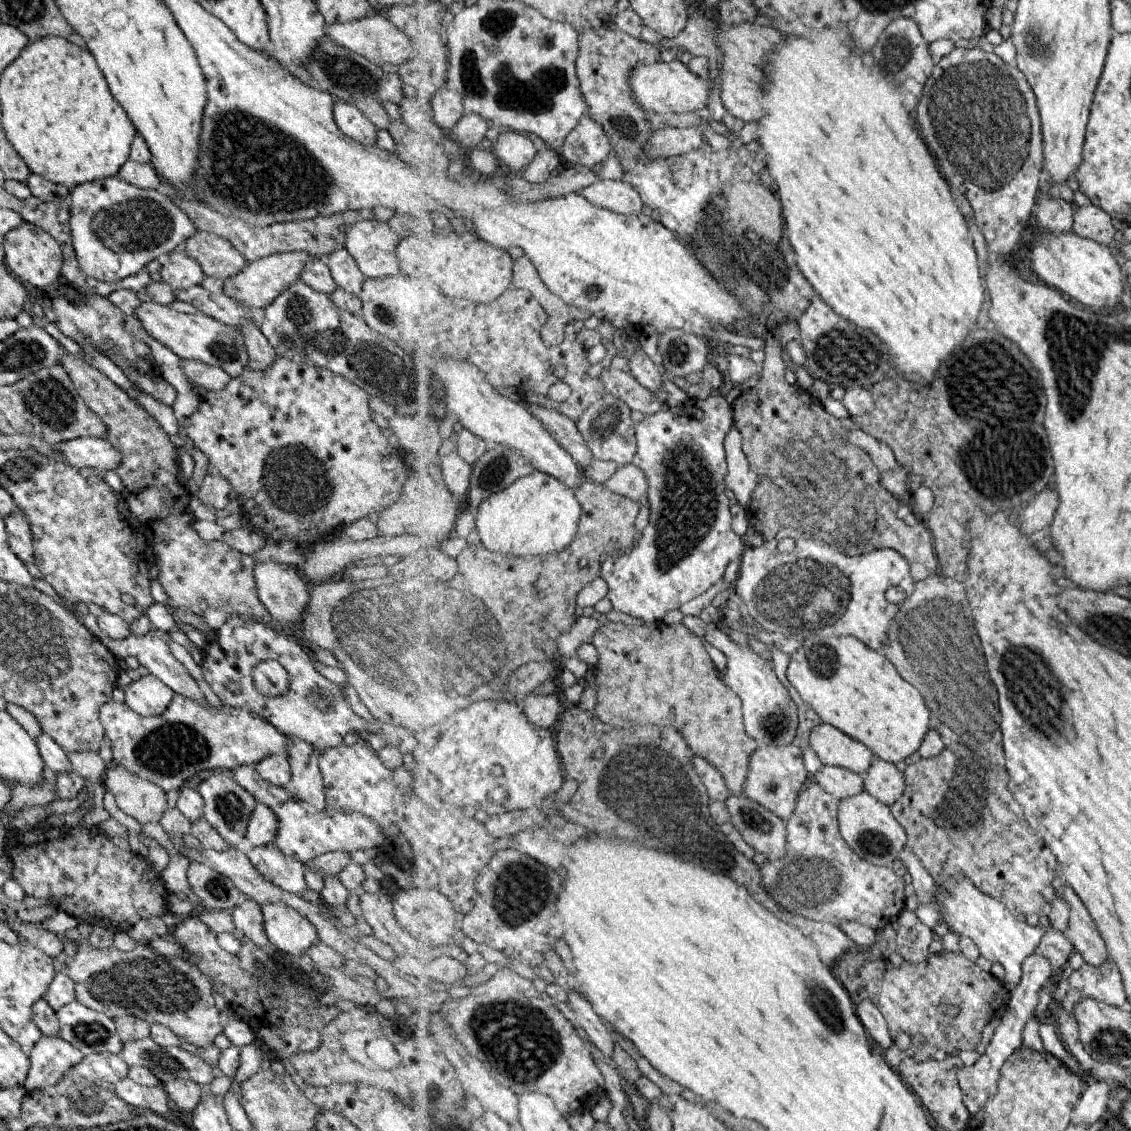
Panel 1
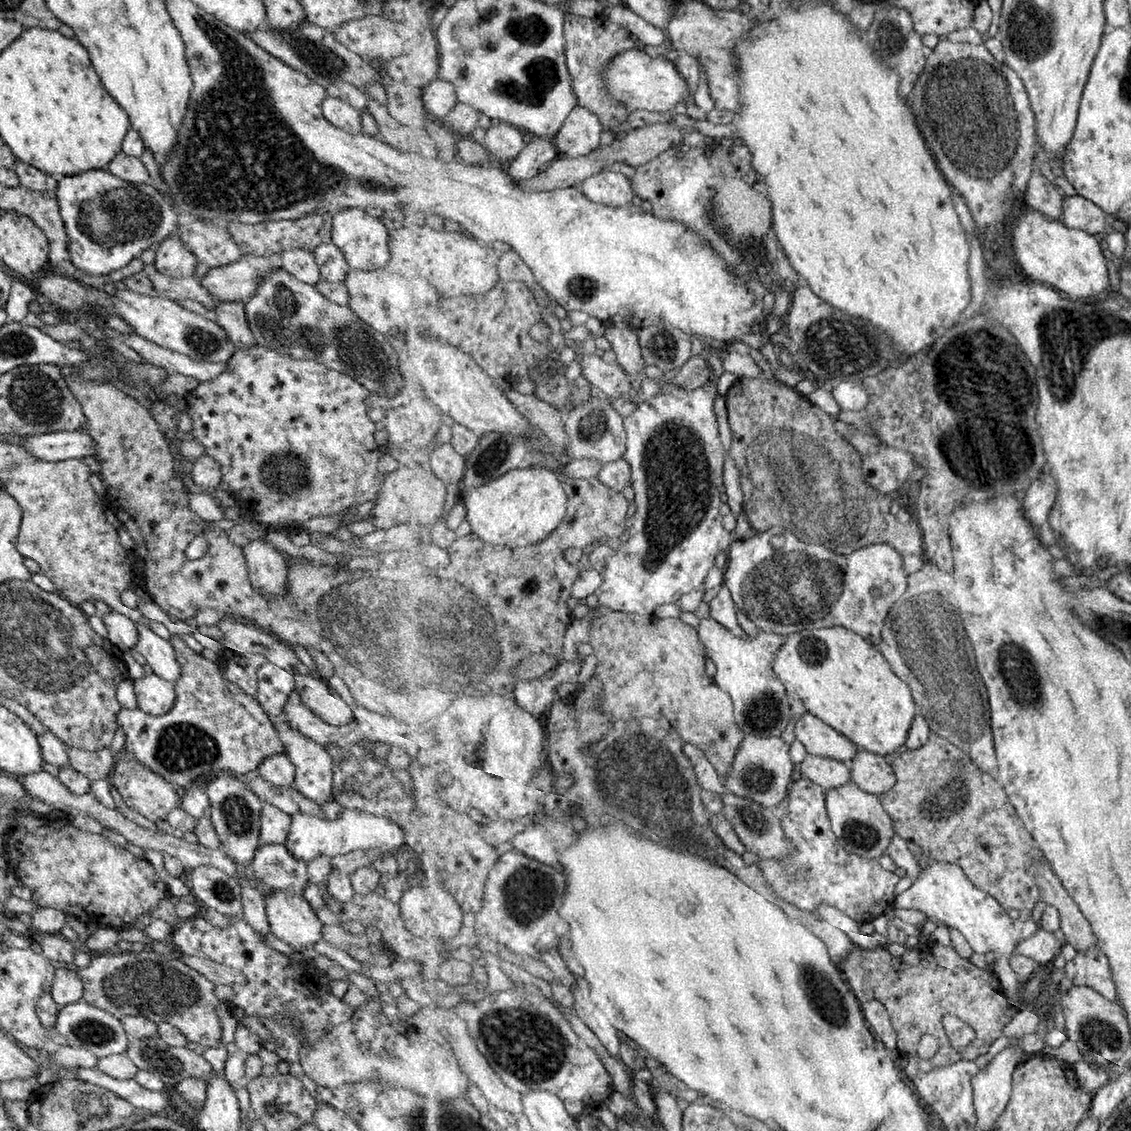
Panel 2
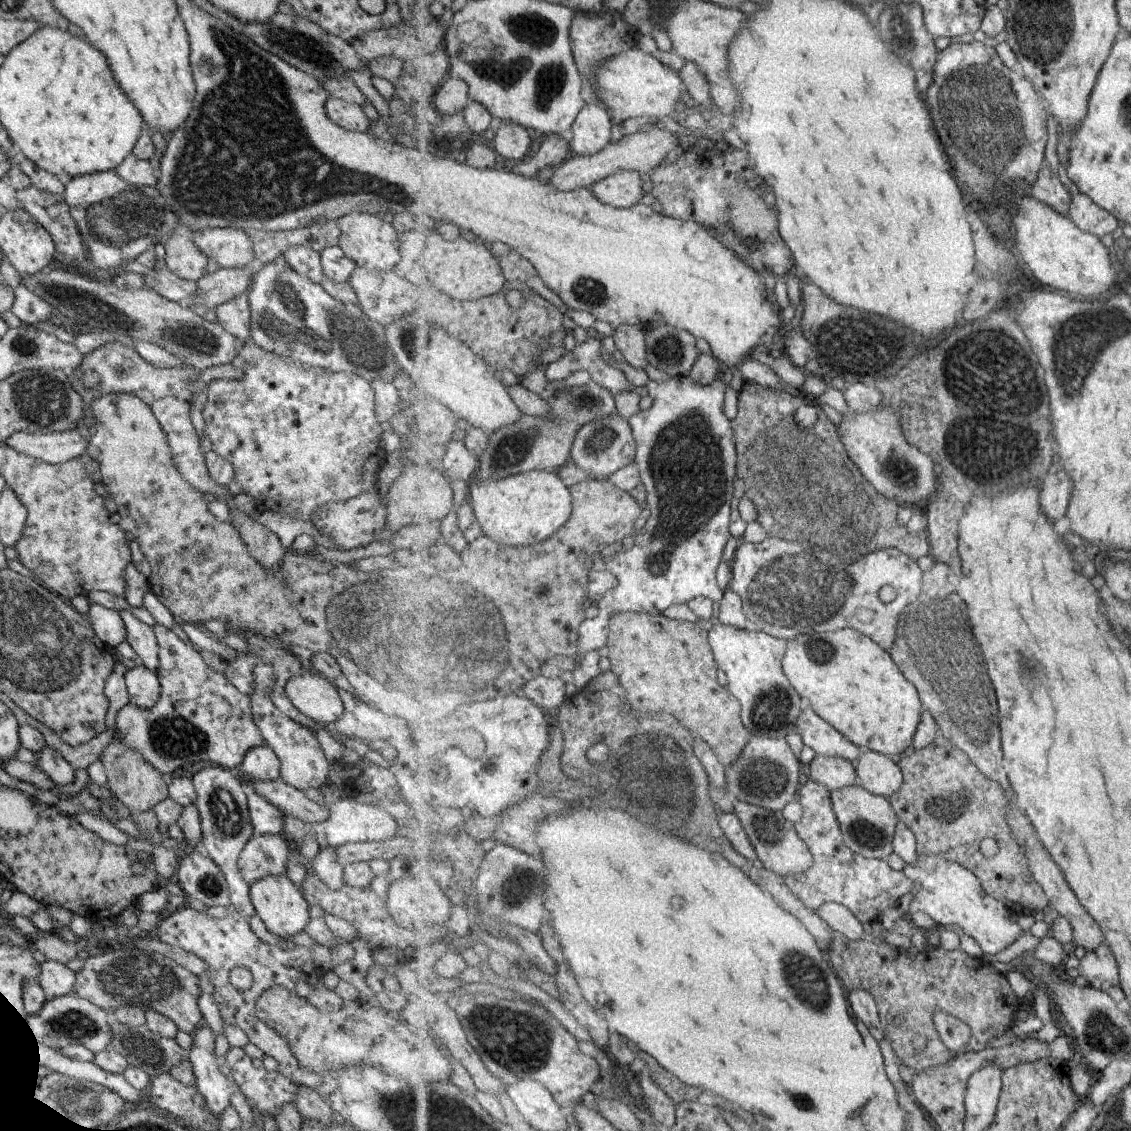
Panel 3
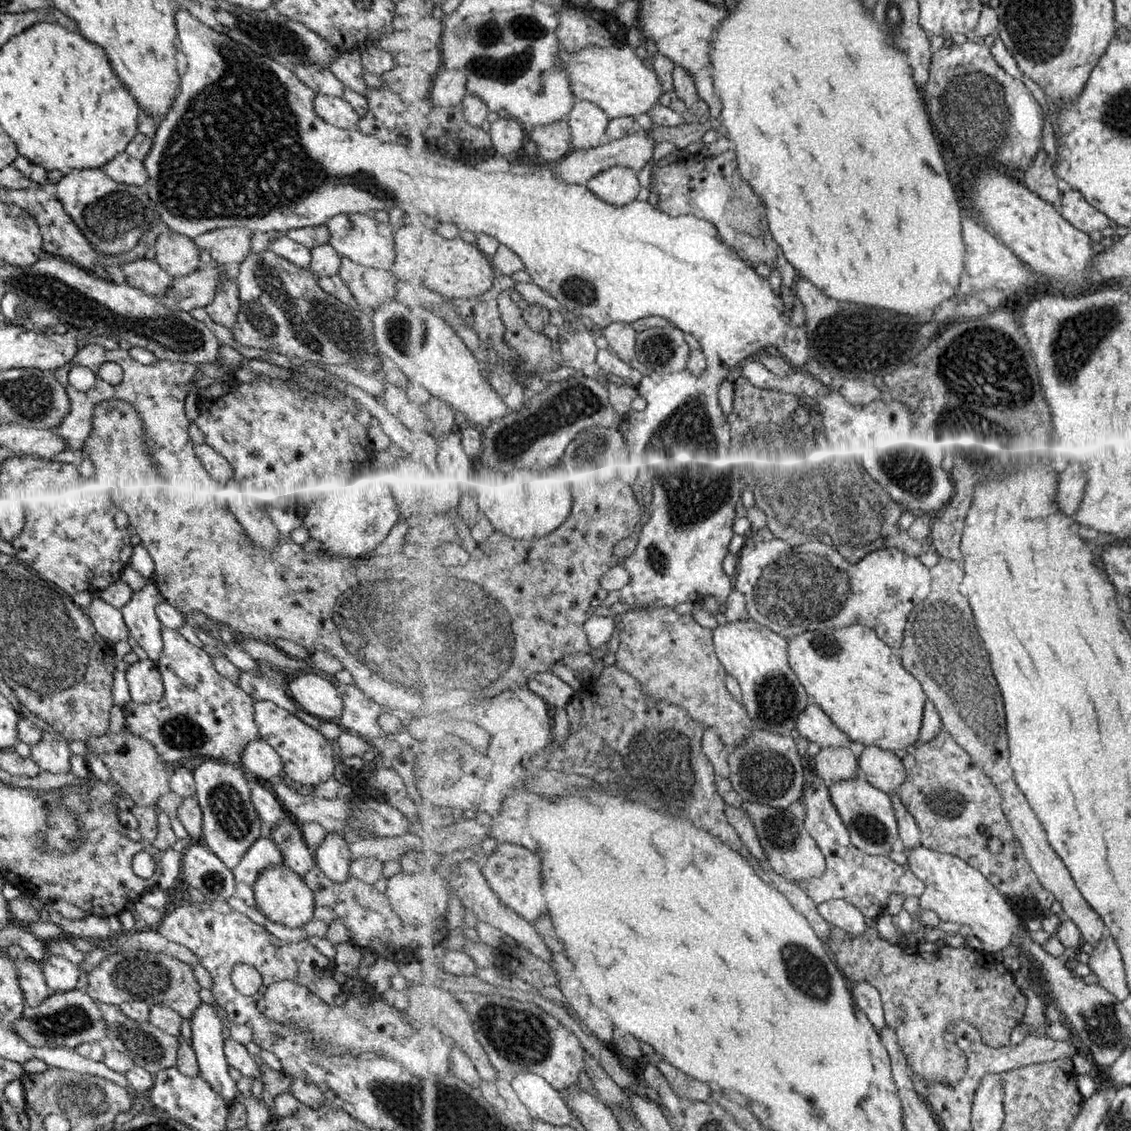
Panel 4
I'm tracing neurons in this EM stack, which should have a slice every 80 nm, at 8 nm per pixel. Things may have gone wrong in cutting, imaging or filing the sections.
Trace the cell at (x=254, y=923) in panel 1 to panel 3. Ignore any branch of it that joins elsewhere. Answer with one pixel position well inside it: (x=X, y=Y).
(x=221, y=800)

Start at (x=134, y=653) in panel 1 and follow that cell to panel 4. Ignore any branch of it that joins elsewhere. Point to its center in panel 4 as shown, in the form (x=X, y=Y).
(x=138, y=616)

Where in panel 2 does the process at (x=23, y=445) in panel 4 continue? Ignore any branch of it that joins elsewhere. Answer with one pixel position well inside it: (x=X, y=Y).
(x=63, y=447)

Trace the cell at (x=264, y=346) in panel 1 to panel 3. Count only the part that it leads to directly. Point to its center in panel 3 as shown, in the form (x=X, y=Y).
(x=234, y=317)

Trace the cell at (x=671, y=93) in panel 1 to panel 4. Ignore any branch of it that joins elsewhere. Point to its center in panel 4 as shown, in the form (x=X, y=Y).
(x=613, y=77)

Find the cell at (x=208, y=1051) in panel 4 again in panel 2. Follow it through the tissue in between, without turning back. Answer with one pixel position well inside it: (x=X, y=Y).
(x=219, y=1118)

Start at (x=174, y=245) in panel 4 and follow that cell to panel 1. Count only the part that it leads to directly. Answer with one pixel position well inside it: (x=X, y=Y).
(x=178, y=271)

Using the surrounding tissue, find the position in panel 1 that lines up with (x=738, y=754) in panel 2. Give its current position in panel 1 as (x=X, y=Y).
(x=747, y=758)

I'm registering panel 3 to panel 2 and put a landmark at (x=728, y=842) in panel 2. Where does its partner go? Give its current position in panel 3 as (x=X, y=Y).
(x=737, y=846)

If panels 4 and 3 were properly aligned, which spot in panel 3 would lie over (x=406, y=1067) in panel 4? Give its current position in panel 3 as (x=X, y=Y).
(x=400, y=1067)

